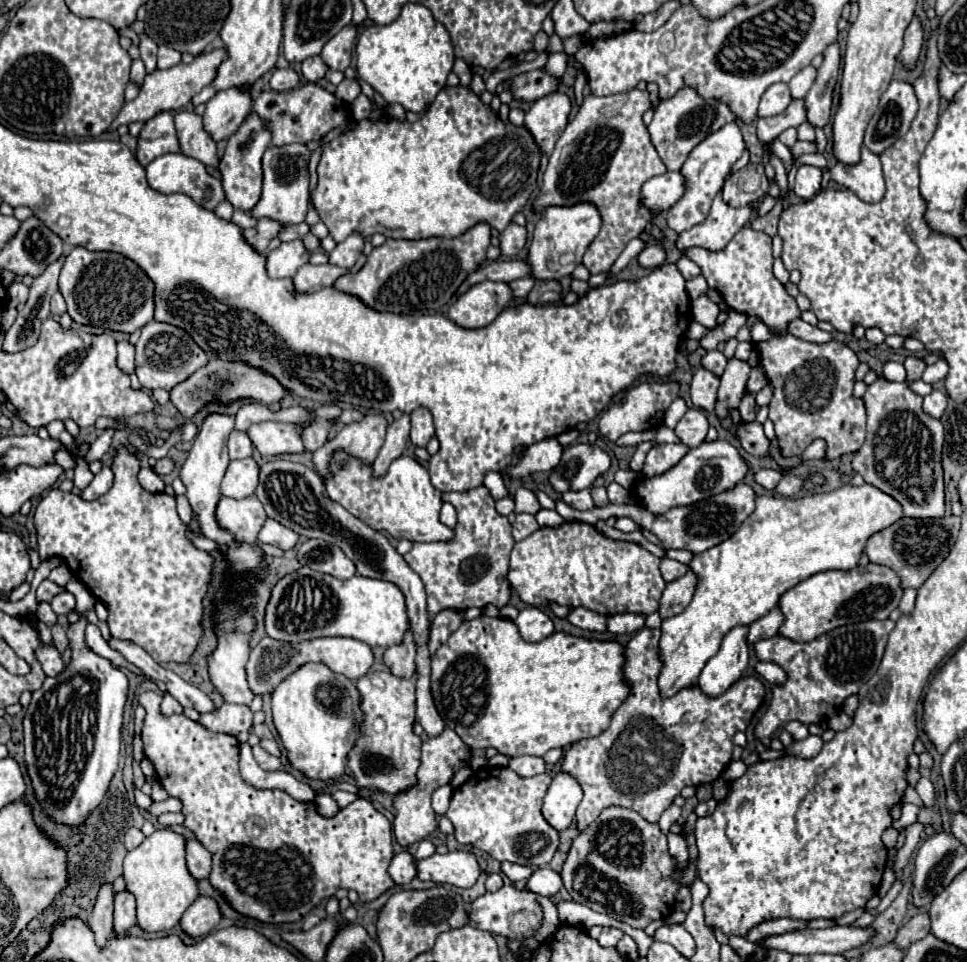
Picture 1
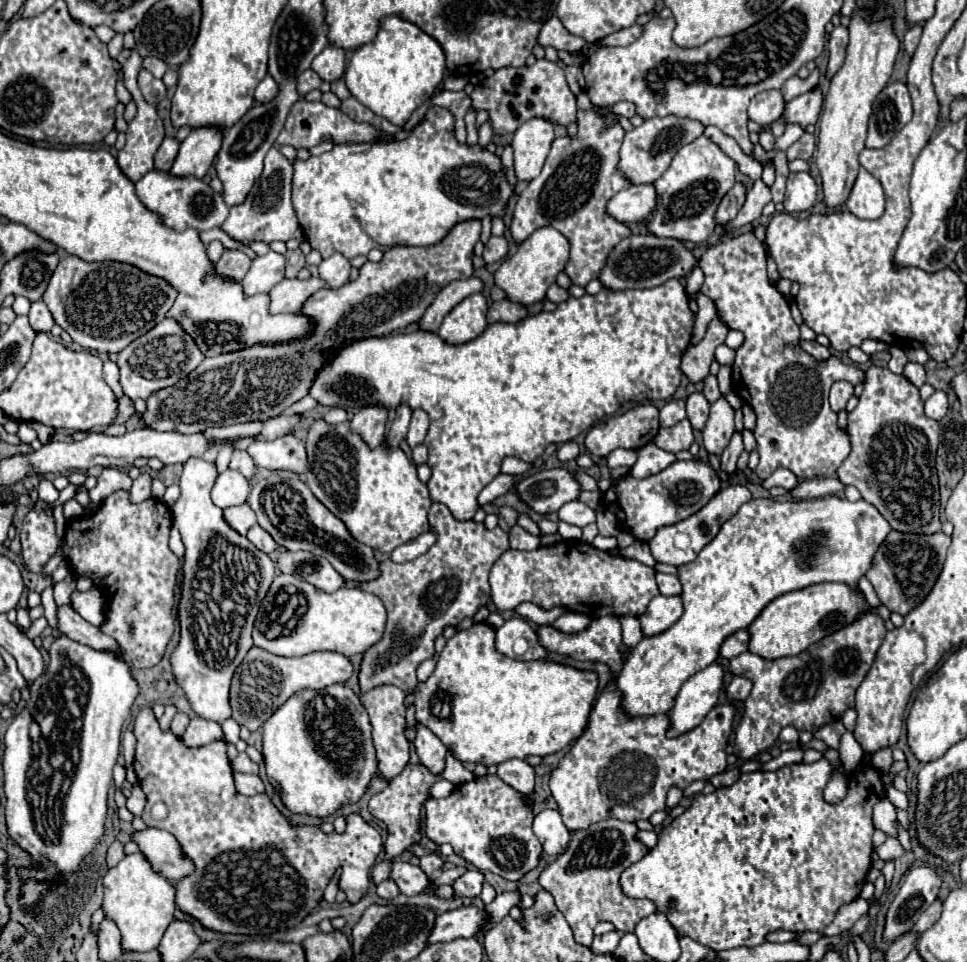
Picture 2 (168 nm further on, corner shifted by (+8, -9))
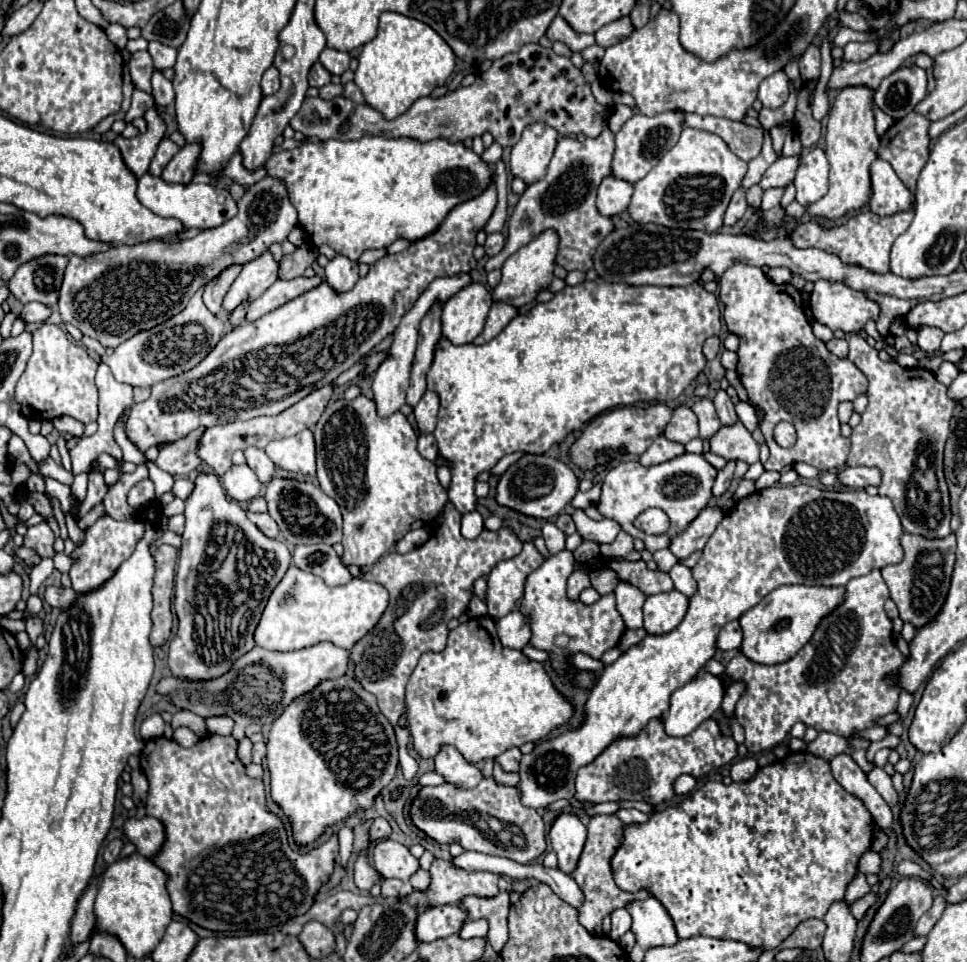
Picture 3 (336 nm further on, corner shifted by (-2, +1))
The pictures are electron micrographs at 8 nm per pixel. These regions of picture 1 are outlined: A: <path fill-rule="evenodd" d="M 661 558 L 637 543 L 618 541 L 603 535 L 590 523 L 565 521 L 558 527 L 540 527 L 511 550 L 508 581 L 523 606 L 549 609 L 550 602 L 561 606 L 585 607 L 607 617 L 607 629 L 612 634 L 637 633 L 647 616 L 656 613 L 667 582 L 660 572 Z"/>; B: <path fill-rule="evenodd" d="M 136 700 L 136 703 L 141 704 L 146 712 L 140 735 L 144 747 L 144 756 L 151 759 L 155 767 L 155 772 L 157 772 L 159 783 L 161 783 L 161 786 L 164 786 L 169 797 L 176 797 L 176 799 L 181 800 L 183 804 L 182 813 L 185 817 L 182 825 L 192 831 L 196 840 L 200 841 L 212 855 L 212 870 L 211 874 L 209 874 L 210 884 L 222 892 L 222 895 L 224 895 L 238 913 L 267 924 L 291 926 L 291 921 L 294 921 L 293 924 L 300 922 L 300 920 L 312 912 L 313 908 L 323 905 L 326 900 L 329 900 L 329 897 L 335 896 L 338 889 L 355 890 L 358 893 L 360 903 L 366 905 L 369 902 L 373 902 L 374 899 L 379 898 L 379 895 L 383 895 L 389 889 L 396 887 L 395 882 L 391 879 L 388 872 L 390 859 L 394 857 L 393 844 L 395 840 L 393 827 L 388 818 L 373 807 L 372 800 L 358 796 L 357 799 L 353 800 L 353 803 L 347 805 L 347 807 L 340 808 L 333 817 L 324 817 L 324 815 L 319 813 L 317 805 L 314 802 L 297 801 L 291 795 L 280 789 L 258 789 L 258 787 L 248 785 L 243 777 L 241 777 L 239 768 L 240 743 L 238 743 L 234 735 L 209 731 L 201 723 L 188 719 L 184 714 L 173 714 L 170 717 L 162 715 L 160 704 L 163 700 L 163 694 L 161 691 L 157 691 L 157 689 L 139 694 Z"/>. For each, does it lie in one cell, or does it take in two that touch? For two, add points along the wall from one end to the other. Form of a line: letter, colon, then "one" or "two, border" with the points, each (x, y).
A: two, border (645, 615), (642, 612), (618, 612), (607, 617)
B: one

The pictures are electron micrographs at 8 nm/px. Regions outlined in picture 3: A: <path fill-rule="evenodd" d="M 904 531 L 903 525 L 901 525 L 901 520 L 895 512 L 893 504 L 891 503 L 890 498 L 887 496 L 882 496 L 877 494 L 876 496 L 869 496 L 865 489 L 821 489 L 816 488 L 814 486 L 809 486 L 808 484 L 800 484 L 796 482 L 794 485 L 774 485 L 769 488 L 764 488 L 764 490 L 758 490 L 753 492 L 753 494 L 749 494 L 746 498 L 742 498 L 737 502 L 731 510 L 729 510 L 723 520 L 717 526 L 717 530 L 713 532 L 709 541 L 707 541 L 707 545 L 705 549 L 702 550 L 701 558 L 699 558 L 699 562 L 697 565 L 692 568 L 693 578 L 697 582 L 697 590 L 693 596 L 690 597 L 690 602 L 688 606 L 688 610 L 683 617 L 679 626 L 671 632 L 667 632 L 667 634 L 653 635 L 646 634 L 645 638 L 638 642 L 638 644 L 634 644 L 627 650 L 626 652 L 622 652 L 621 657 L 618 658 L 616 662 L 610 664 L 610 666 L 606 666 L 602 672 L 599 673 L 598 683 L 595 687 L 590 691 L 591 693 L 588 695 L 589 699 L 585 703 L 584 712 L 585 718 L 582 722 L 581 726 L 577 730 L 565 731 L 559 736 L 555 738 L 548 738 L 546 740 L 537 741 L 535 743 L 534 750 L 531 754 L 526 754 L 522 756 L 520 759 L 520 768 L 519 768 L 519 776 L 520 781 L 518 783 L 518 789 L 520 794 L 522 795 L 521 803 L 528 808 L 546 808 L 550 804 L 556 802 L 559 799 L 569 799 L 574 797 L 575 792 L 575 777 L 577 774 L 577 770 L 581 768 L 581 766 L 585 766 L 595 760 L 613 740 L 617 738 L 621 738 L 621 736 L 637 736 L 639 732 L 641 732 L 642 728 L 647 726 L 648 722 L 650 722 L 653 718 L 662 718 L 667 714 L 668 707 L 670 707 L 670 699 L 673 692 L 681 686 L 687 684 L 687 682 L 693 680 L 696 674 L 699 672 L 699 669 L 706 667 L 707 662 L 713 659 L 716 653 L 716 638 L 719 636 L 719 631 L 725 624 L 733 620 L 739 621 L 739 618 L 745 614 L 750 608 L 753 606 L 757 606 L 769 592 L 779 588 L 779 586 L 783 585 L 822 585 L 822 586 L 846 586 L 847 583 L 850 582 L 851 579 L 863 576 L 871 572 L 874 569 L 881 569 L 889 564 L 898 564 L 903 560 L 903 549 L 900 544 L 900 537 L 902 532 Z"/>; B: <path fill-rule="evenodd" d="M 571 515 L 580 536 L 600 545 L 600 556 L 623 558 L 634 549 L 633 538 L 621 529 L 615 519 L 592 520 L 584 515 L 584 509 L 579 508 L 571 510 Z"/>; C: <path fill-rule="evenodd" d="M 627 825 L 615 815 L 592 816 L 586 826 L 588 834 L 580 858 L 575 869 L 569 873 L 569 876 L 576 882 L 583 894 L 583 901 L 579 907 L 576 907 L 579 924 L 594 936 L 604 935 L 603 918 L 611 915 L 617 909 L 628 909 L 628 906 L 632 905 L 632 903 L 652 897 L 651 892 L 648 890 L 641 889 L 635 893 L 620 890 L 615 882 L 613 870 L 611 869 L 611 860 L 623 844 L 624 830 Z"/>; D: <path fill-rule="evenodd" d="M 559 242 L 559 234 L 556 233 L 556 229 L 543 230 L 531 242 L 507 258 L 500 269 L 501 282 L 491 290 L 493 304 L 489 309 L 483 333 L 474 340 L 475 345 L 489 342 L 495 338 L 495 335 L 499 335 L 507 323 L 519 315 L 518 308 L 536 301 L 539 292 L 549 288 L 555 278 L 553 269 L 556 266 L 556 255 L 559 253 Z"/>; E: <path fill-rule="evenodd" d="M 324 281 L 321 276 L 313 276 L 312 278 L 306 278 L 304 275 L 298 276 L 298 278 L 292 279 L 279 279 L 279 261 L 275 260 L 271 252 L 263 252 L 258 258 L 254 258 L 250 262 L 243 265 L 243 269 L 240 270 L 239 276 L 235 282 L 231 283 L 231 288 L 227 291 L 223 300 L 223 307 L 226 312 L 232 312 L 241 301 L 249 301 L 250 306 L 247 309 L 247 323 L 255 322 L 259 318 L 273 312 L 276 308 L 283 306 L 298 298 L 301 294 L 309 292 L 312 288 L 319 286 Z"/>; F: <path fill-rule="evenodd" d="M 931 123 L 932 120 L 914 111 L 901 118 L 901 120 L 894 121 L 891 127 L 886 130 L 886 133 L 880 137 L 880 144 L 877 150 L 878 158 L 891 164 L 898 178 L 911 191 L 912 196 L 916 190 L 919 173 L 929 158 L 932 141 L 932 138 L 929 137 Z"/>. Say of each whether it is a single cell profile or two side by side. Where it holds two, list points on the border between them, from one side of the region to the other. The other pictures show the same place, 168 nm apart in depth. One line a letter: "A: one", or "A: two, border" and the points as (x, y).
A: one
B: two, border (621, 530), (616, 534), (613, 541), (604, 542), (600, 545)
C: one
D: two, border (493, 301), (500, 299), (511, 303), (517, 308)
E: two, border (278, 279), (264, 291), (250, 302)
F: one

